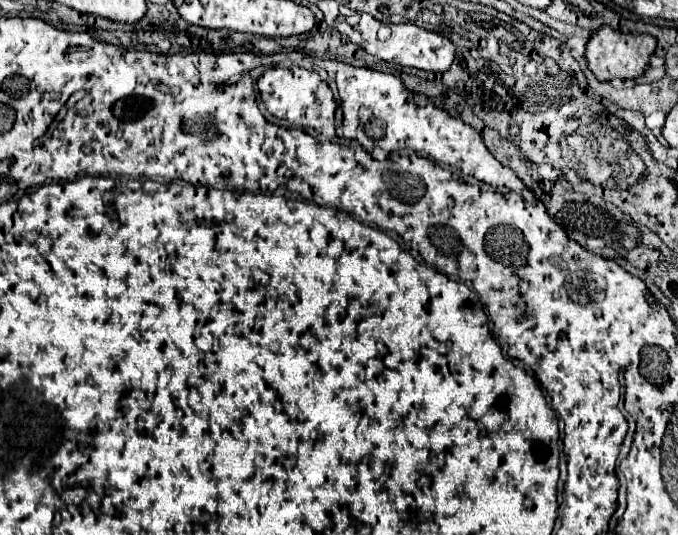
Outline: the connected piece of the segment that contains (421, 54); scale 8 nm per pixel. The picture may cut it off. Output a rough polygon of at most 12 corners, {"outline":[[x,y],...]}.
{"outline":[[350,10],[354,44],[384,62],[444,72],[456,46],[416,24]]}

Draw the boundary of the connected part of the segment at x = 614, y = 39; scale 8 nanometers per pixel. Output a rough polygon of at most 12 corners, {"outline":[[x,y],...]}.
{"outline":[[602,26],[586,44],[600,82],[638,78],[656,50],[650,34]]}

